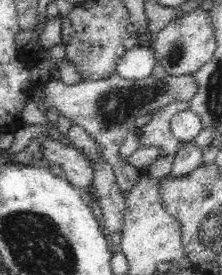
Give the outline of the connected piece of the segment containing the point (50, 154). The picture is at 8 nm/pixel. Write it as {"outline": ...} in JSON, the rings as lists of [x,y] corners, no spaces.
{"outline":[[[47,135],[41,140],[43,158],[50,164],[62,167],[64,178],[82,192],[93,192],[94,176],[90,162],[77,148],[50,139]]]}

